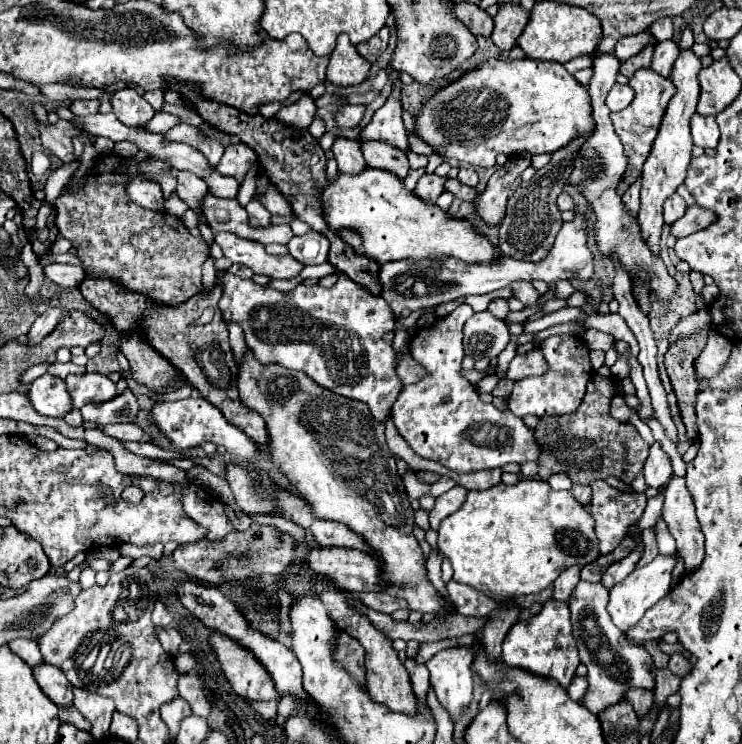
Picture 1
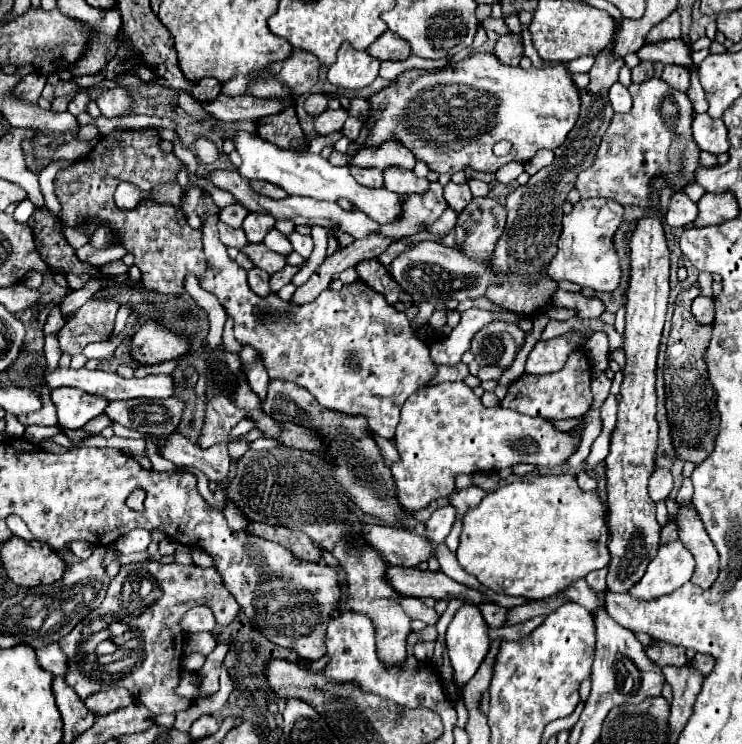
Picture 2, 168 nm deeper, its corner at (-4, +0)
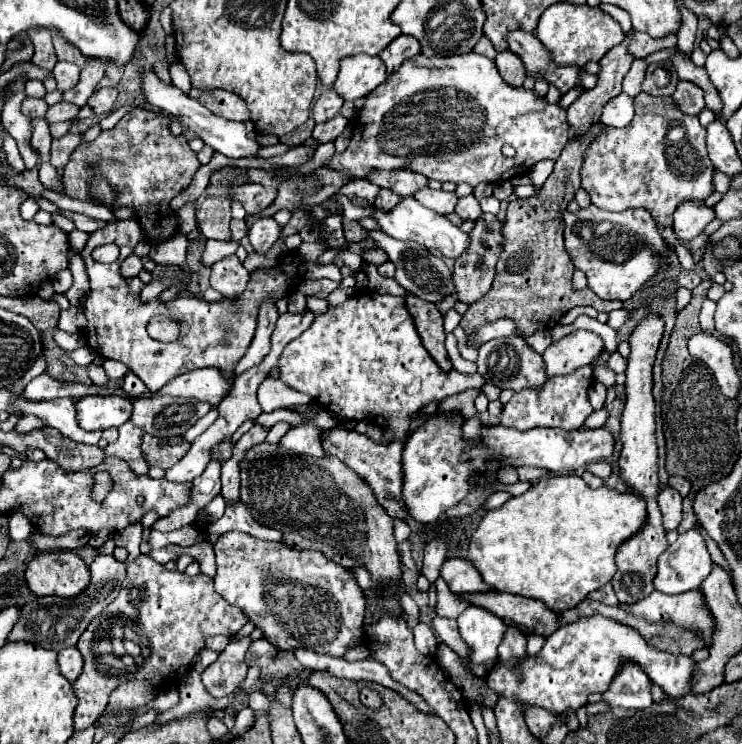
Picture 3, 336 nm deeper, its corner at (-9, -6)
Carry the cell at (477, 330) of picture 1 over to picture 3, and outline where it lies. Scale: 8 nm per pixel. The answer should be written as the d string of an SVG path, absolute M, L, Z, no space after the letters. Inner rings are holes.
M510 334L510 336L504 336L504 338L494 338L494 340L488 340L486 344L482 344L478 348L480 356L478 356L478 374L486 380L486 382L492 382L494 386L498 388L508 388L508 390L514 390L514 392L520 392L520 390L526 390L526 388L542 388L544 382L548 380L546 376L546 368L544 368L544 360L540 354L536 354L524 338L516 336L516 334Z

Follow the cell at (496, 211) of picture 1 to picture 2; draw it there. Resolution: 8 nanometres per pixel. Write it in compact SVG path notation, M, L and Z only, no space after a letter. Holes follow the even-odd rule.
M473 198L457 216L457 246L471 256L489 258L503 234L507 220L505 206L495 198Z

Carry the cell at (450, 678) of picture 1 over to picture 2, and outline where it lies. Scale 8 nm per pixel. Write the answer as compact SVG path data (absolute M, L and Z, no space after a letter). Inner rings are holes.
M465 604L447 628L445 644L457 686L465 686L489 650L489 626L473 604Z

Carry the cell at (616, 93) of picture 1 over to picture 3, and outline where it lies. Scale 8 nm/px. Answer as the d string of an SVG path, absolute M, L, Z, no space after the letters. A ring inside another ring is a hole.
M622 92L604 106L604 110L600 114L600 122L610 128L622 128L622 126L630 124L632 116L634 116L634 100Z

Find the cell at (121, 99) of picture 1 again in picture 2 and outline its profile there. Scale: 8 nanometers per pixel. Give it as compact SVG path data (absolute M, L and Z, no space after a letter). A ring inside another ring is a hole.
M115 86L115 88L103 92L103 94L97 98L97 106L99 106L101 114L107 116L107 118L127 116L127 114L131 114L133 98L129 96L129 92L127 92L125 88Z

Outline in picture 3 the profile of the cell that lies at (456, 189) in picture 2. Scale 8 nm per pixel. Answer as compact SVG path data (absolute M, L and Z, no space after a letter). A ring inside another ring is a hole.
M470 194L470 196L464 196L464 198L458 200L458 204L456 204L456 214L458 214L460 218L464 218L464 220L476 220L476 218L482 214L482 210L480 210L478 200Z

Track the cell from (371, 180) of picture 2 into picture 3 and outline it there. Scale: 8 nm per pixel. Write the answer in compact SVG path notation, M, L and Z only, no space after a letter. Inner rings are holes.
M384 188L384 190L380 190L380 194L376 198L376 208L384 210L384 212L390 212L394 208L394 204L398 204L398 202L400 202L400 196Z

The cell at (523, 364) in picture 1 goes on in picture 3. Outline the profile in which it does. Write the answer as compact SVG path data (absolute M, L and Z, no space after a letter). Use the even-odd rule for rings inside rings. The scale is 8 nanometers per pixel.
M576 330L556 342L552 342L542 354L548 376L572 374L574 370L594 364L604 352L604 342L598 334L588 330Z

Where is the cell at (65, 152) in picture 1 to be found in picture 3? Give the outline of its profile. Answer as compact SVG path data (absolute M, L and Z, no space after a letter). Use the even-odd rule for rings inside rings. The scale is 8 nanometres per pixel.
M28 80L26 82L26 94L34 96L34 98L44 98L46 96L46 88L40 80Z

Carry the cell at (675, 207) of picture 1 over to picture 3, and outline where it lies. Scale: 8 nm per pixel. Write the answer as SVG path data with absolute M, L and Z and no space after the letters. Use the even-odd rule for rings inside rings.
M686 202L680 204L674 212L674 232L680 240L690 242L698 234L704 232L704 228L716 218L714 210L708 208L704 202Z

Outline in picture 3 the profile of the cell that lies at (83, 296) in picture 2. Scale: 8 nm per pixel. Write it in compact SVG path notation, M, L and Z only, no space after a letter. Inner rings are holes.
M130 254L130 256L122 262L122 274L124 274L126 278L138 276L138 272L140 272L142 268L144 268L144 264L142 264L140 256L136 256L136 254Z

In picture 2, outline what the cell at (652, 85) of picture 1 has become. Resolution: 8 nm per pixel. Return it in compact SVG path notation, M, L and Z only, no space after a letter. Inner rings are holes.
M661 78L631 84L629 92L633 96L633 108L613 116L593 166L577 176L575 190L581 198L601 196L619 204L657 208L657 196L647 186L649 180L657 174L667 174L681 188L693 178L693 170L699 166L699 146L691 136L693 106L685 92L671 88Z

